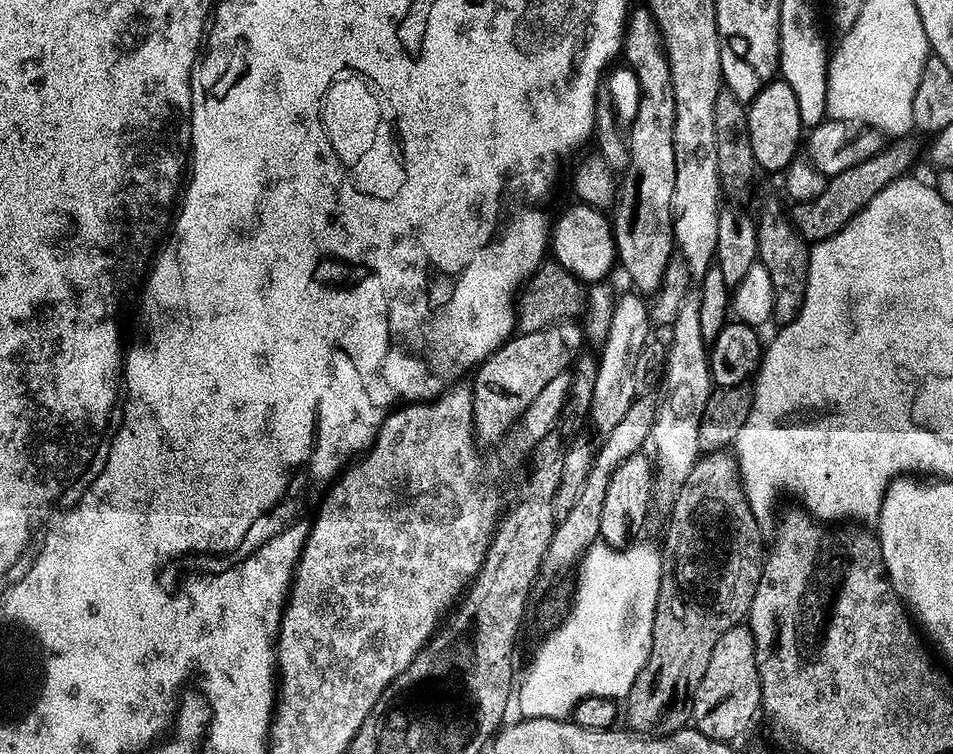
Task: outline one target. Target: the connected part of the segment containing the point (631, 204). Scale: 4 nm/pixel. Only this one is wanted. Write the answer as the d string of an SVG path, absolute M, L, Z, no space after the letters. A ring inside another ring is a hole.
M633 7L624 29L622 56L627 67L631 68L640 80L640 105L637 116L630 125L632 133L626 136L628 148L628 168L622 172L618 184L616 203L610 212L612 237L616 243L616 259L619 267L624 267L626 275L632 279L637 293L655 294L666 272L666 266L674 258L674 237L672 221L674 219L674 190L676 189L676 155L674 154L674 92L670 82L668 56L664 52L664 42L660 38L660 28L647 7Z

